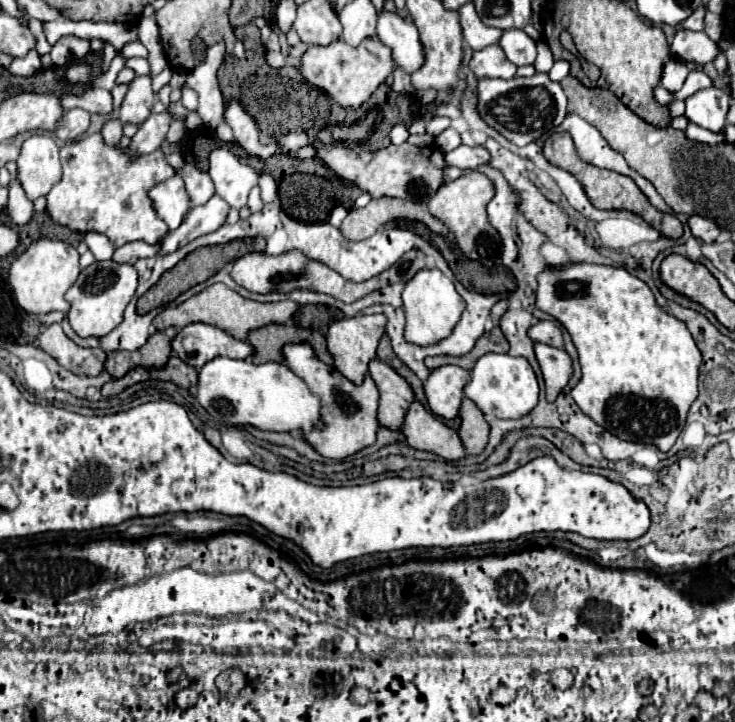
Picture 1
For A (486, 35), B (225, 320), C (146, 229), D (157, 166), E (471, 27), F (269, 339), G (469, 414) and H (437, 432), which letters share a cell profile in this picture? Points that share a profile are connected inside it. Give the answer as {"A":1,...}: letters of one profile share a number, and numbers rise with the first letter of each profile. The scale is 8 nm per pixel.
{"A":1,"B":2,"C":3,"D":3,"E":1,"F":4,"G":5,"H":6}

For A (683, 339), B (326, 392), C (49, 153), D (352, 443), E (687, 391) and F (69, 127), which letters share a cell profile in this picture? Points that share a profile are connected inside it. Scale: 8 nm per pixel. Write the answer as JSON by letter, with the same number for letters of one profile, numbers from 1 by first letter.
{"A":1,"B":2,"C":3,"D":2,"E":1,"F":4}

